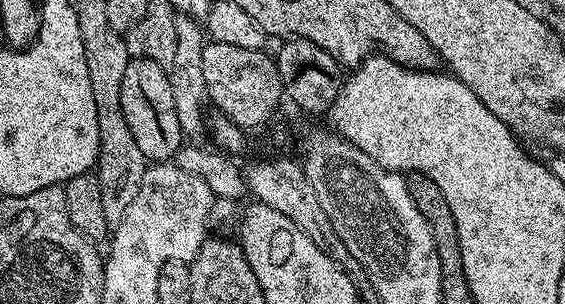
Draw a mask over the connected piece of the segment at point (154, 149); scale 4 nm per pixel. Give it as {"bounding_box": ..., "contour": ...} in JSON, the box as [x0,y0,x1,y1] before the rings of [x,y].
{"bounding_box":[120,58,184,163],"contour":[[[131,58],[128,69],[124,69],[124,85],[120,85],[120,109],[124,109],[124,121],[128,121],[128,129],[132,129],[132,137],[136,137],[136,145],[140,145],[140,153],[144,153],[147,161],[164,163],[173,160],[184,144],[184,132],[176,113],[176,97],[172,97],[167,68],[156,65],[156,61]]]}

